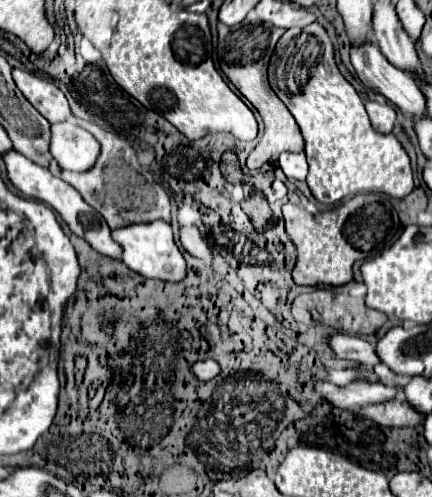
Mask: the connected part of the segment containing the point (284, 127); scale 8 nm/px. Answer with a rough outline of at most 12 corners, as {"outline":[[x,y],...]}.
{"outline":[[218,24],[218,64],[258,110],[264,134],[246,166],[302,152],[290,110],[268,84],[284,28]]}

